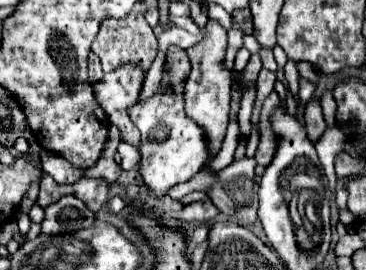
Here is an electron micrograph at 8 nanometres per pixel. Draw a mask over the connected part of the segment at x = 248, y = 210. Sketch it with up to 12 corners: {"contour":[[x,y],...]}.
{"contour":[[256,161],[216,173],[208,199],[230,219],[256,221]]}

